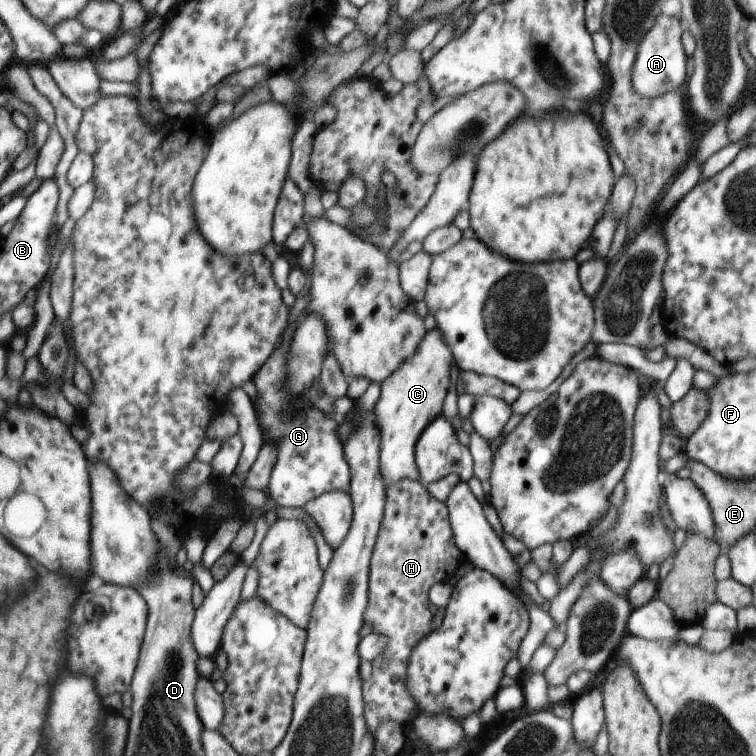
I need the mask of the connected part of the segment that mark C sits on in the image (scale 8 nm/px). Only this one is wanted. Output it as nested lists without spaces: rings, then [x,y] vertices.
[[[433,326],[425,331],[421,342],[417,344],[413,356],[409,356],[381,383],[380,395],[373,407],[375,414],[375,428],[379,432],[380,442],[380,476],[384,488],[401,480],[420,477],[414,461],[414,446],[423,432],[439,416],[441,400],[447,394],[449,386],[449,366],[451,366],[453,352],[445,344],[441,330]]]

